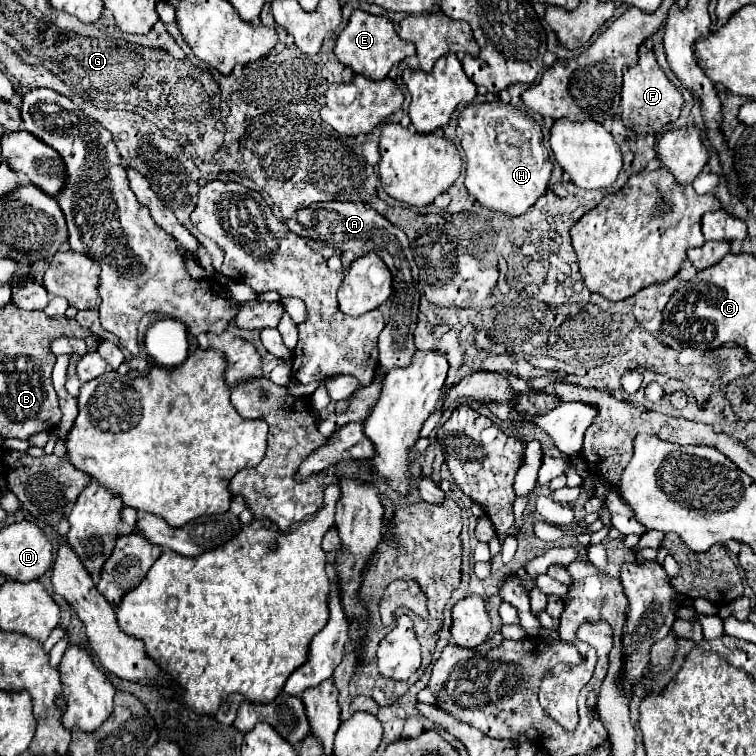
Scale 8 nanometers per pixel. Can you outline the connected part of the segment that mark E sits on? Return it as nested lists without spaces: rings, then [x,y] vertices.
[[[353,11],[347,27],[341,31],[341,35],[335,41],[337,59],[343,65],[351,67],[355,73],[361,73],[373,81],[387,77],[387,73],[393,65],[401,63],[405,57],[409,57],[413,53],[415,53],[415,47],[397,35],[393,23],[387,17],[371,15],[365,11]]]

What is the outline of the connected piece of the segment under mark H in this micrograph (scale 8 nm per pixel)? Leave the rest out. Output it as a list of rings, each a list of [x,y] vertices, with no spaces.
[[[501,101],[467,105],[459,113],[459,133],[461,133],[461,147],[467,157],[465,187],[483,207],[505,213],[509,217],[519,217],[531,205],[535,205],[535,201],[547,191],[553,165],[549,161],[549,151],[543,145],[541,125],[527,111],[521,111],[513,105],[505,105]]]

